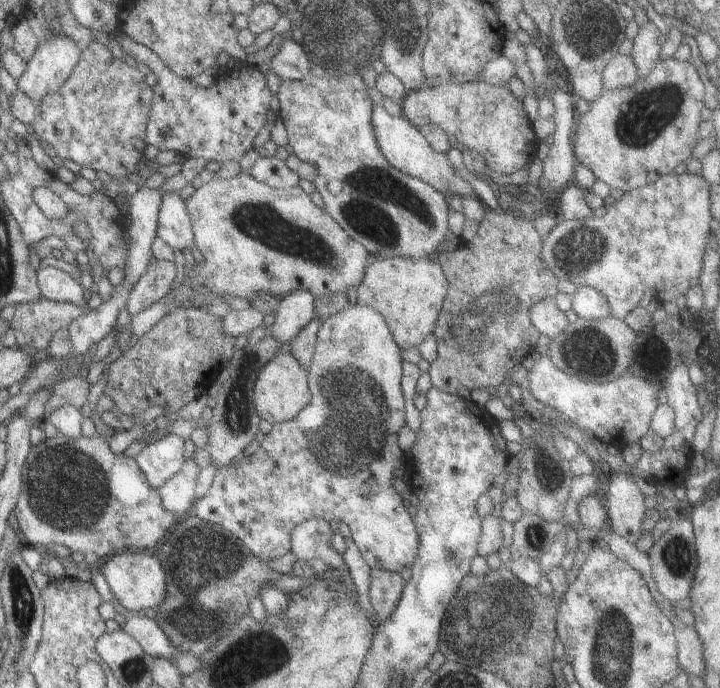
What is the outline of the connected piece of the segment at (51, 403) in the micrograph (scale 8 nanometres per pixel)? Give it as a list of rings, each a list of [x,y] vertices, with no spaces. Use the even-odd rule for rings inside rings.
[[[73,376],[63,381],[58,381],[52,386],[52,394],[44,404],[44,418],[50,416],[56,408],[69,404],[76,408],[81,408],[87,404],[88,393],[91,385],[86,381],[86,377]]]

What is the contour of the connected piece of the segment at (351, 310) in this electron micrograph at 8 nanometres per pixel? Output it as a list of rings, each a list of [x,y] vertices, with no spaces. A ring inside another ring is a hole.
[[[352,304],[346,306],[346,308],[342,308],[338,314],[332,314],[330,318],[326,318],[326,320],[322,321],[322,324],[320,325],[318,334],[317,334],[317,341],[315,346],[315,351],[310,363],[310,366],[308,367],[308,388],[311,392],[311,399],[310,402],[302,409],[292,420],[279,422],[272,425],[272,429],[268,434],[265,434],[264,441],[259,443],[259,447],[251,455],[245,455],[243,457],[240,457],[237,461],[238,464],[236,464],[236,460],[234,459],[232,463],[229,465],[223,466],[222,468],[217,469],[217,472],[214,476],[213,482],[211,486],[208,487],[208,492],[202,496],[202,498],[197,499],[195,504],[190,510],[189,515],[196,516],[198,518],[201,518],[203,521],[211,522],[212,524],[220,525],[221,527],[224,527],[226,530],[229,530],[232,534],[234,534],[235,537],[237,537],[237,540],[240,541],[248,550],[249,552],[256,558],[264,561],[272,561],[276,558],[280,558],[280,556],[283,556],[284,554],[287,554],[290,552],[290,548],[292,548],[292,544],[290,544],[290,532],[298,526],[301,522],[304,522],[305,520],[312,519],[312,518],[320,518],[324,520],[337,520],[338,522],[344,522],[345,524],[349,525],[349,528],[351,530],[351,537],[353,538],[353,541],[356,543],[356,546],[358,547],[358,550],[360,550],[360,554],[362,554],[362,558],[366,561],[366,564],[371,569],[384,569],[388,570],[390,572],[400,572],[404,566],[410,567],[411,564],[414,562],[414,558],[416,558],[416,548],[418,548],[418,532],[416,532],[416,525],[414,524],[412,516],[408,513],[408,501],[406,496],[400,495],[396,488],[394,488],[394,472],[400,468],[402,462],[405,461],[405,454],[402,452],[402,449],[398,446],[398,440],[397,440],[397,434],[400,428],[406,424],[406,412],[404,410],[404,399],[403,399],[403,392],[401,388],[401,380],[403,377],[403,370],[402,370],[402,362],[403,359],[400,357],[400,350],[401,348],[396,344],[396,341],[393,339],[392,333],[390,332],[390,329],[388,328],[388,325],[386,324],[386,321],[384,318],[382,318],[381,314],[378,314],[376,310],[374,310],[371,306],[362,306],[361,304]]]

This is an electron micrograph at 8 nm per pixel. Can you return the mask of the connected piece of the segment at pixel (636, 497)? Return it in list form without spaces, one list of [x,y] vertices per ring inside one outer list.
[[[613,470],[604,471],[607,471],[607,475],[611,474],[605,492],[607,517],[612,524],[610,532],[616,532],[630,544],[635,544],[643,535],[646,497],[630,475]]]

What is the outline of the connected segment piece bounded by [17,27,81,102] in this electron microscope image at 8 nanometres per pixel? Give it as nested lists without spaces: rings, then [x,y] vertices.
[[[56,27],[46,32],[38,43],[38,50],[27,62],[24,74],[17,80],[17,89],[36,102],[42,102],[46,94],[54,94],[60,90],[60,86],[70,78],[74,66],[81,57],[81,48],[68,35],[59,31]]]

